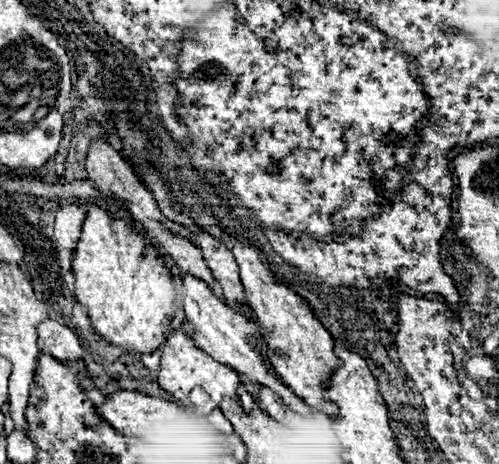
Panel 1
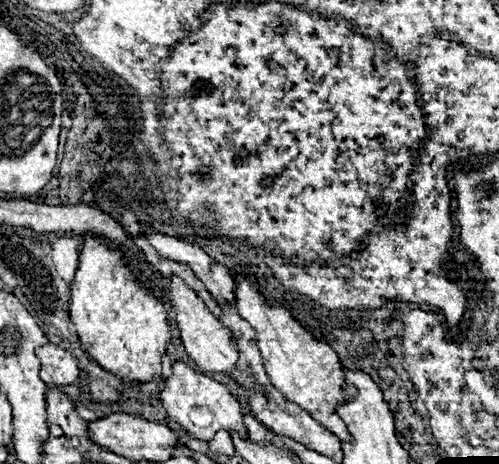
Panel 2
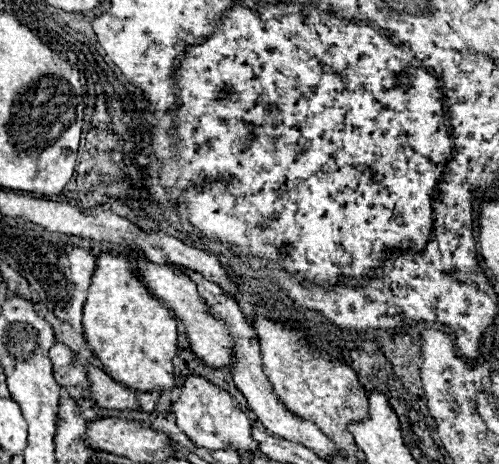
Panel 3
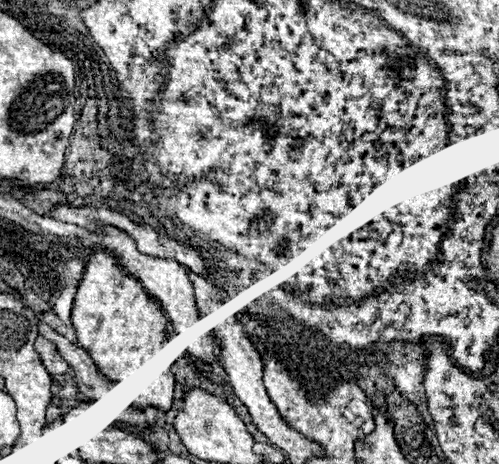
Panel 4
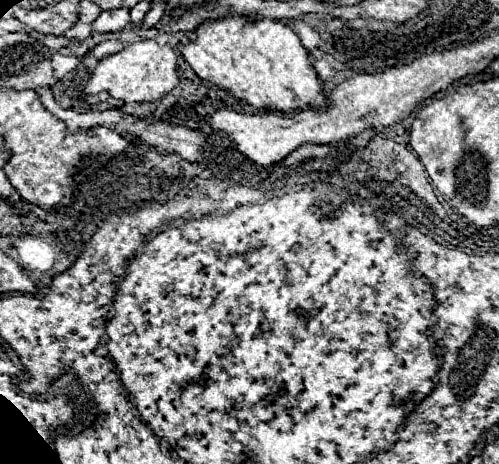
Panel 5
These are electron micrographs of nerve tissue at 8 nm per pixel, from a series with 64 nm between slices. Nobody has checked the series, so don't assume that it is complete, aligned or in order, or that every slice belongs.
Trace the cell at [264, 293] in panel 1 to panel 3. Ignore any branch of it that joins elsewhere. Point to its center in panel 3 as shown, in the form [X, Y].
[315, 388]

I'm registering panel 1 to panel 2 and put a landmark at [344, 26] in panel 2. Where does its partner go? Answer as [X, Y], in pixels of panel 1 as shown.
[357, 14]

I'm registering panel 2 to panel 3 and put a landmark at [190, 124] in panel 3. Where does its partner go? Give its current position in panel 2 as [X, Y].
[170, 119]

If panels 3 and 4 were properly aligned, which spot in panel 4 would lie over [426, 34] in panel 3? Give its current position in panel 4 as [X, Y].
[422, 31]

